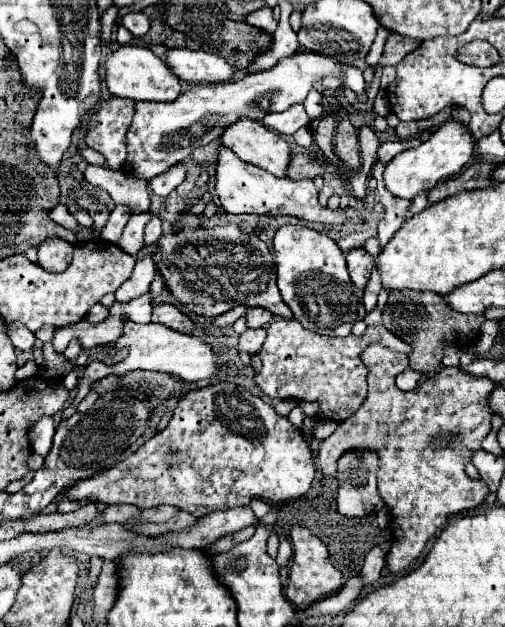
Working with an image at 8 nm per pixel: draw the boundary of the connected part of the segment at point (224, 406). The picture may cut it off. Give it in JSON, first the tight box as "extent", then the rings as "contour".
{"extent":[67,382,315,518],"contour":[[[217,382],[213,386],[185,394],[175,410],[173,420],[163,432],[149,438],[137,452],[119,462],[115,468],[75,482],[67,490],[67,498],[93,498],[103,504],[133,504],[137,508],[169,504],[193,514],[195,518],[203,518],[215,510],[249,506],[253,498],[261,498],[271,504],[301,498],[311,488],[313,478],[315,462],[301,430],[295,428],[285,416],[279,416],[273,406],[247,392],[245,388],[233,382]]]}

